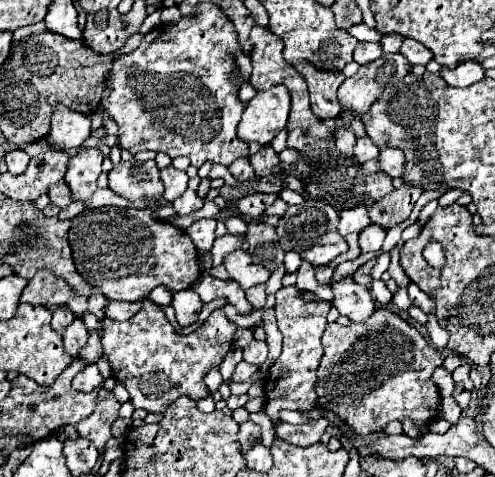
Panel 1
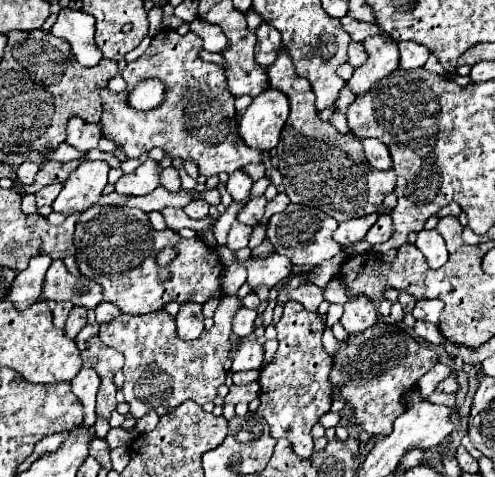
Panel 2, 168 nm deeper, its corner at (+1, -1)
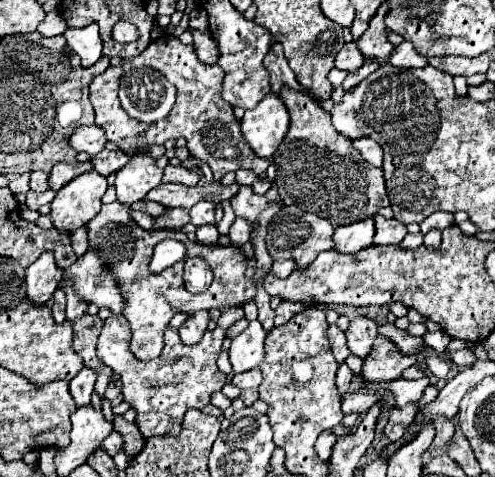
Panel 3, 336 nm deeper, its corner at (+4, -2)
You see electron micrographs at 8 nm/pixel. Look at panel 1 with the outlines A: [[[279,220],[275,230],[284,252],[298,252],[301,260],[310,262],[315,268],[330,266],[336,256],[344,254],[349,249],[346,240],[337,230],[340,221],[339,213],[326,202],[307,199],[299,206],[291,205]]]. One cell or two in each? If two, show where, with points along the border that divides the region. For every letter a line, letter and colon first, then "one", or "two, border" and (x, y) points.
A: one

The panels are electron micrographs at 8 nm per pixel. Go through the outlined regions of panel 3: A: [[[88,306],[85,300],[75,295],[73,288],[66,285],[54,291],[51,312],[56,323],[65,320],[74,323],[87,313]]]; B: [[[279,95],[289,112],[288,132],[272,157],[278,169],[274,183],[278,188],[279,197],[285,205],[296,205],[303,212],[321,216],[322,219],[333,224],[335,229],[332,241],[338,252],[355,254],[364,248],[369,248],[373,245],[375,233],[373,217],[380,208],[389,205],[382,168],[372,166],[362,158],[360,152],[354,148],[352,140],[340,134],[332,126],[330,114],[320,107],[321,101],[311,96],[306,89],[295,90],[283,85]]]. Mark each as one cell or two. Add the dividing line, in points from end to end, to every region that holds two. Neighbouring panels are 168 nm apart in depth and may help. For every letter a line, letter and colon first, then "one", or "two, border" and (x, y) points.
A: two, border (63, 287), (66, 301), (66, 319)
B: two, border (372, 217), (366, 217), (359, 221), (335, 227)

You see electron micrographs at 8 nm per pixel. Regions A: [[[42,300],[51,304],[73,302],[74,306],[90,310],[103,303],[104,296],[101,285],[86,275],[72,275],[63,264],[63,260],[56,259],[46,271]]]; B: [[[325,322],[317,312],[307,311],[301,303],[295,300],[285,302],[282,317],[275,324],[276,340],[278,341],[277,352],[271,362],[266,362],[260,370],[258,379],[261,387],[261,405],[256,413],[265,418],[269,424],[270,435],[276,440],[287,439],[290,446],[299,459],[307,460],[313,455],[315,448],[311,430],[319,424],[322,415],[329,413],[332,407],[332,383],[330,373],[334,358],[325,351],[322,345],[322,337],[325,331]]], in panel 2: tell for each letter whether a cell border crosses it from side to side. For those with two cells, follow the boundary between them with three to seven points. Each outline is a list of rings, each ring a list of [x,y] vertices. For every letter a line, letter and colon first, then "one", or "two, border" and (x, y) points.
A: one
B: one

